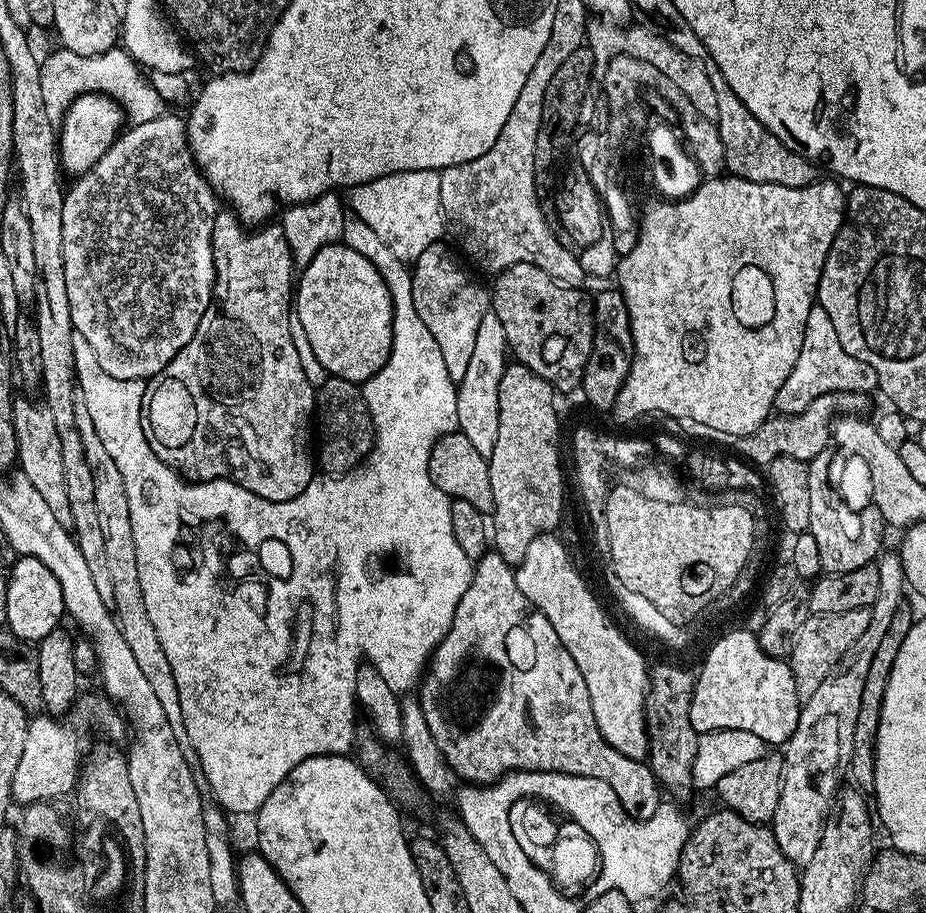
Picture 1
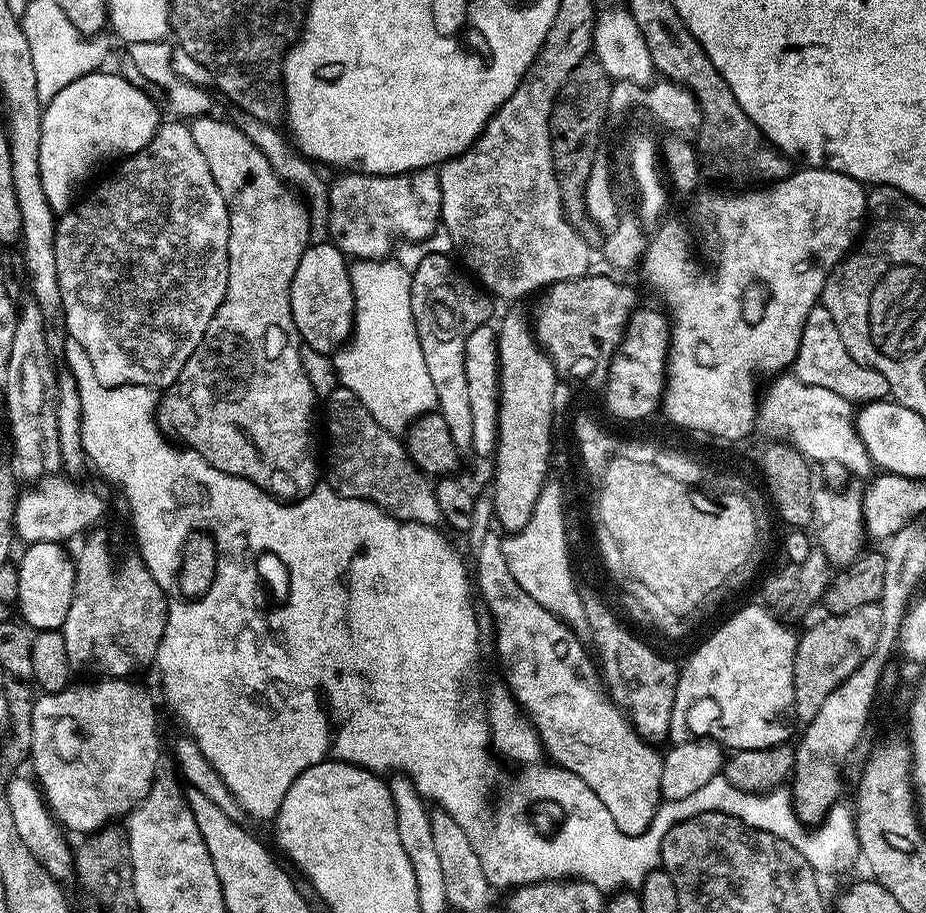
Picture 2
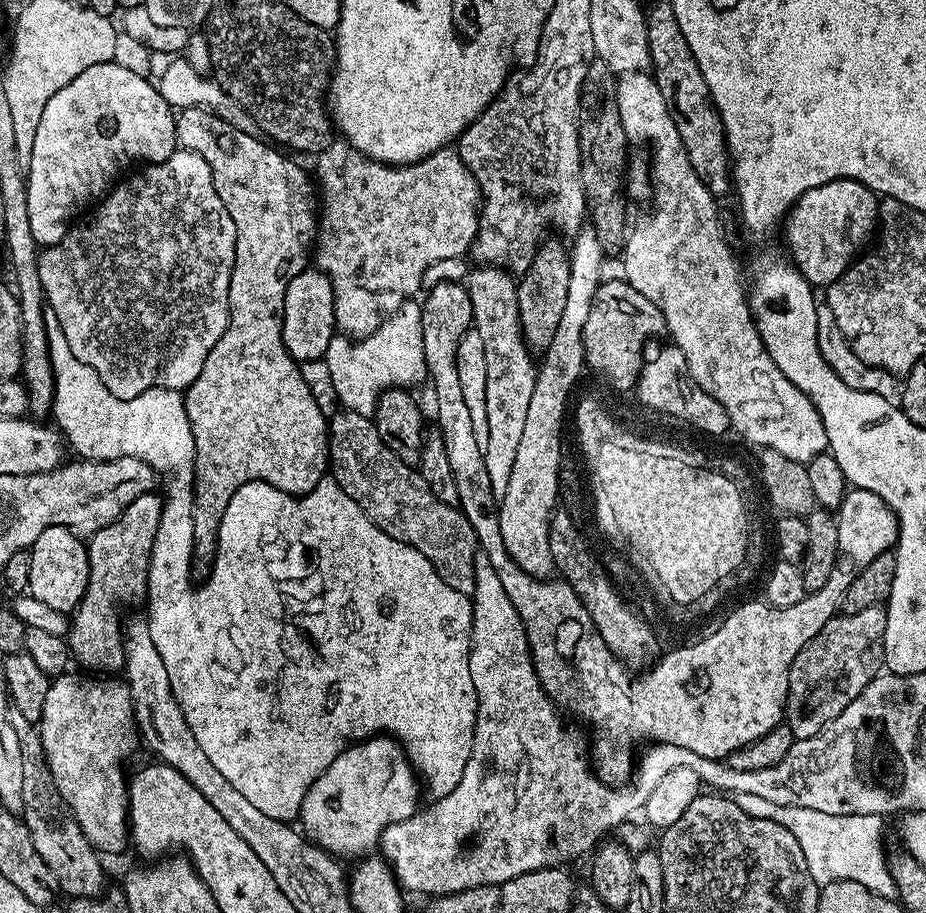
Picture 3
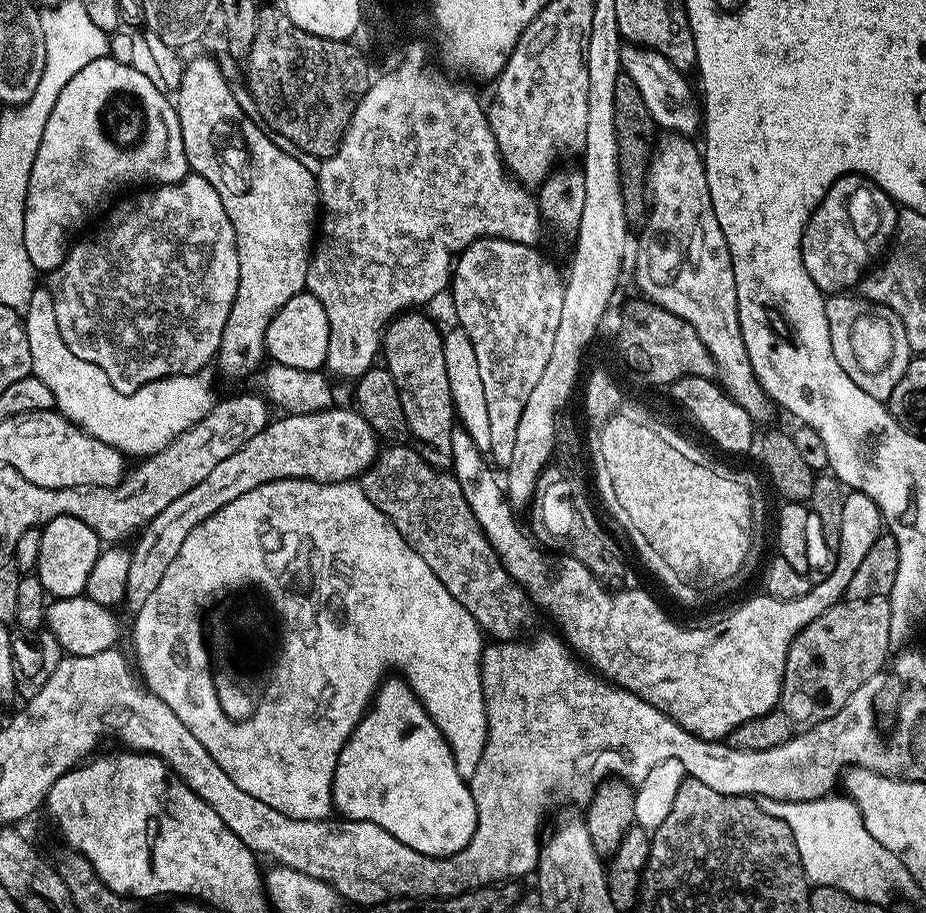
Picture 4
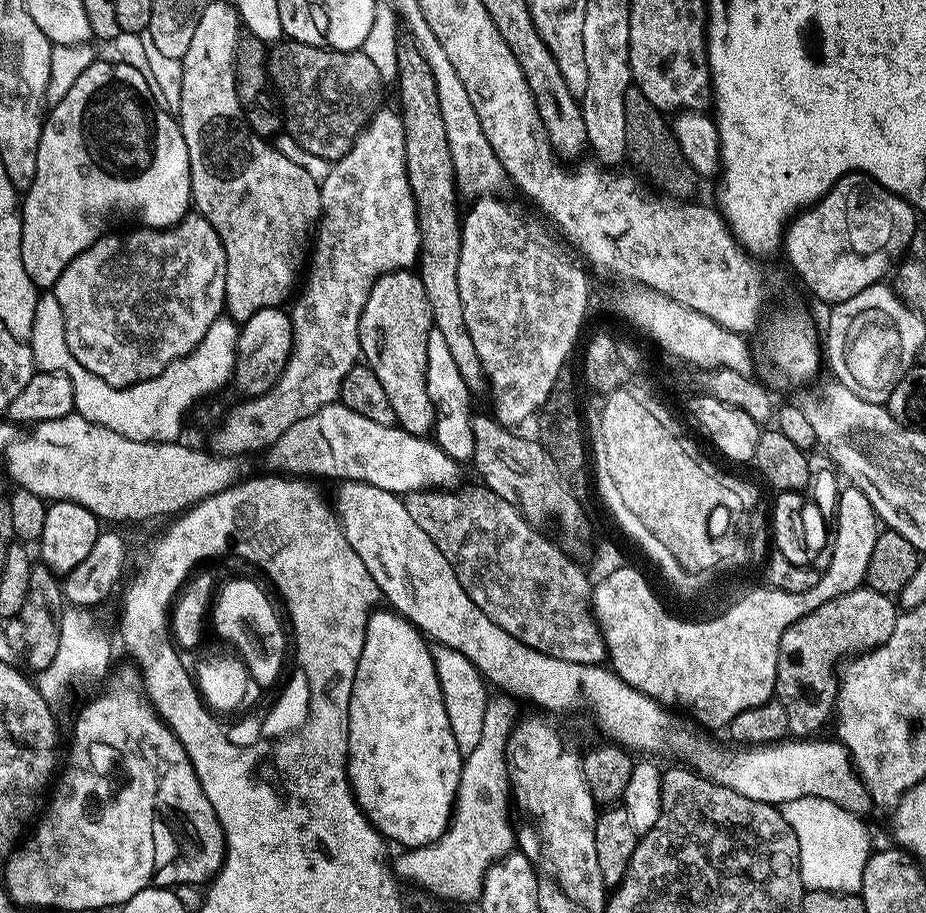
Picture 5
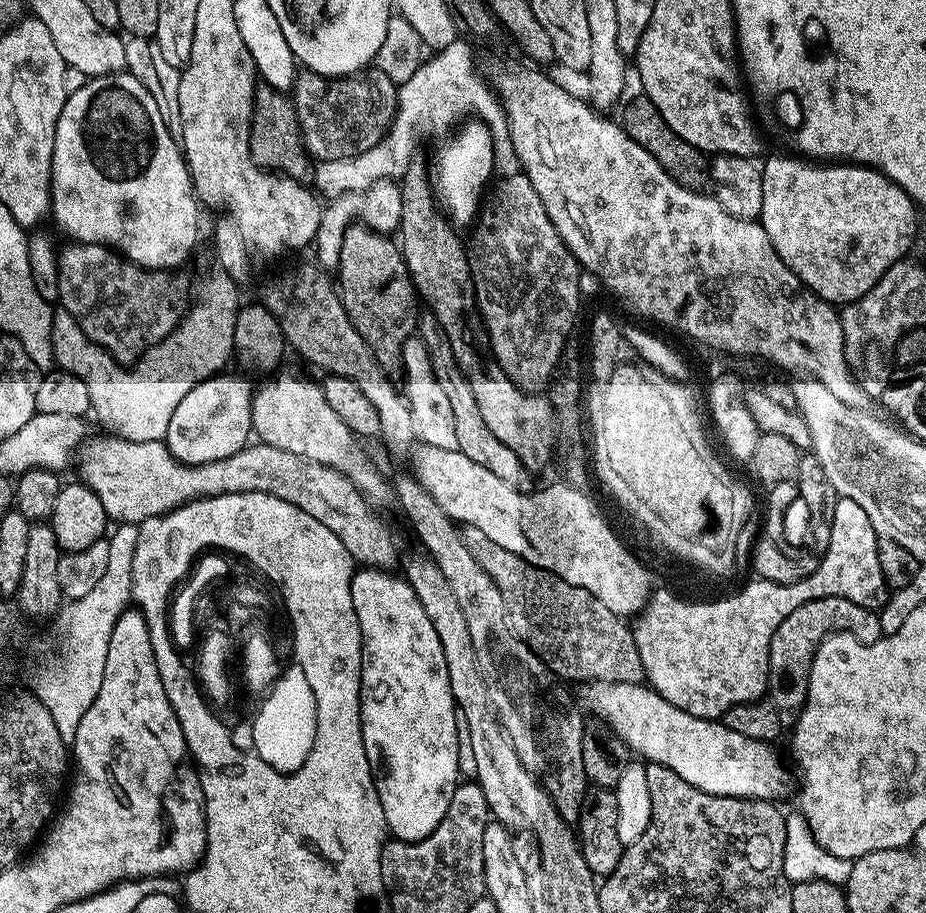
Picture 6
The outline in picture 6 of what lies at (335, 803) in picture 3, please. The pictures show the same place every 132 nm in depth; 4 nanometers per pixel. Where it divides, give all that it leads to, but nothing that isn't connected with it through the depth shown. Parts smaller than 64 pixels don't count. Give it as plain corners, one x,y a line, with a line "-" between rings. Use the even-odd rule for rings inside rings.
357,567
348,582
348,598
360,623
358,739
366,746
374,769
382,820
395,839
421,840
442,822
461,779
458,709
450,690
450,674
446,674
446,654
442,654
434,622
426,618
418,594
403,575
383,568

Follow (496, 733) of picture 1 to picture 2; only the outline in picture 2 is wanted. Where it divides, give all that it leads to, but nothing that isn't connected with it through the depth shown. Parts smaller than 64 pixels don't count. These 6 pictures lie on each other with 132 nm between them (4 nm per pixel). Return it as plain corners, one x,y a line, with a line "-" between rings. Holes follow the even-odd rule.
485,543
477,552
480,553
476,556
474,582
477,587
480,586
480,596
496,627
496,656
504,667
503,679
512,697
523,708
525,716
540,735
541,749
547,759
548,756
552,759
549,761
555,767
564,768
570,774
582,778
582,782
586,782
586,786
598,794
602,806
610,810
610,818
623,827
626,835
641,836
648,831
662,803
660,787
663,755
659,751
656,753
652,749
655,747
637,734
628,723
628,717
613,704
589,649
586,644
584,649
583,642
572,633
575,631
550,610
538,606
538,602
534,602
534,598
530,598
530,594
526,594
518,582
514,582
499,543

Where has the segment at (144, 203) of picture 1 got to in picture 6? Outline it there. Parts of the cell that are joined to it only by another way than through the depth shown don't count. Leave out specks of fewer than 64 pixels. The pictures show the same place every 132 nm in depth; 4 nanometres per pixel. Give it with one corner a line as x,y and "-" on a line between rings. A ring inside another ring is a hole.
69,243
69,248
60,248
56,261
56,283
58,300
63,311
74,314
78,326
96,343
105,348
121,362
135,362
153,344
165,340
181,322
190,304
188,288
168,270
149,270
131,260
124,259
119,252
103,244

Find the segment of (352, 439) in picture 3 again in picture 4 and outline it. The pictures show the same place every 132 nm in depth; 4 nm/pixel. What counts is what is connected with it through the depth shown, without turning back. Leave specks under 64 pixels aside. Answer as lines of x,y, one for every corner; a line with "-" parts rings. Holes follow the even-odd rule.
393,444
385,447
385,449
385,452
383,449
383,451
377,455
374,463
369,466
366,471
364,471
363,476
359,477
358,487
364,491
366,498
370,498
370,502
377,508
378,511
380,511
381,517
383,517
387,523
389,520
389,522
396,527
397,534
400,535
401,538
404,539
414,551
416,551
415,555
419,557
419,559
425,560
425,562
431,566
434,570
434,574
438,579
440,579
440,584
442,586
446,586
446,590
459,602
460,605
462,605
462,607
465,608
466,611
468,611
469,614
475,618
476,623
480,625
481,629
483,629
487,635
489,632
489,634
492,635
492,638
499,638
501,641
513,639
513,637
520,634
520,631
522,631
523,628
531,622
534,605
532,601
528,599
528,593
525,592
515,580
510,578
510,574
502,566
502,562
498,558
496,551
488,545
486,534
478,526
478,522
474,518
474,514
470,510
470,506
462,494
462,486
458,486
456,477
452,475
451,471
431,468
429,464
426,463
426,461
423,460
416,452
415,447
405,446
403,444

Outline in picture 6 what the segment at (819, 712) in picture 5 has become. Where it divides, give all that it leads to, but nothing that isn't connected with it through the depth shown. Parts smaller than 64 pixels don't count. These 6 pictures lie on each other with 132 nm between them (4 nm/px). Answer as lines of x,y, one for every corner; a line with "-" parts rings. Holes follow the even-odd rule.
845,596
807,600
780,623
778,630
774,630
774,638
768,647
766,696
777,707
785,725
795,725
796,717
803,710
815,650
832,632
849,632
864,644
873,643
882,635
879,615
873,609
850,602

